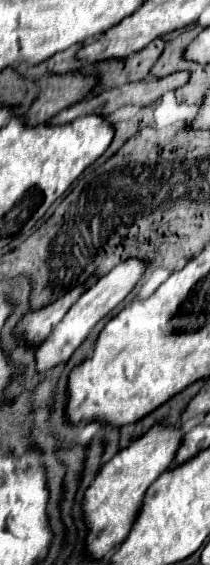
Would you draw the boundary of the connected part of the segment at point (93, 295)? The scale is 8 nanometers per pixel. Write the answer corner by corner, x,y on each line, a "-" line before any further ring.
127,259
127,261
119,263
113,271
109,271
105,277
101,277
91,289
87,289
87,293
83,293
83,295
73,303
73,307
67,311
67,315
61,319
61,323
49,333
49,337
47,337
45,341
41,341
39,347
35,349
35,369
37,369
37,373
45,373
45,371
57,367
59,363
67,363
69,357
75,353
75,349
87,339
89,331
91,331
105,315
109,315
109,313
129,295
129,291
135,287
135,283
139,281
139,277
143,275
145,265
147,265
147,263
143,263
143,261

